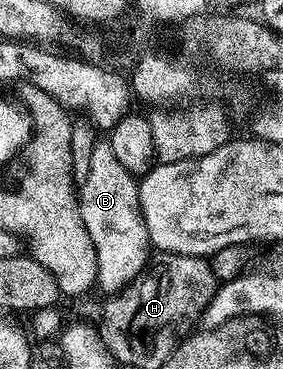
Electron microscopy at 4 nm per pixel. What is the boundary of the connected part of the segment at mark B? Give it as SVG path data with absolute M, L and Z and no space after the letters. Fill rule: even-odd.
M110 140L97 142L85 159L85 165L89 175L77 189L81 219L97 251L98 288L103 288L104 294L115 295L126 289L147 268L153 246L143 210L139 207L137 178L121 167L117 155L113 155Z

